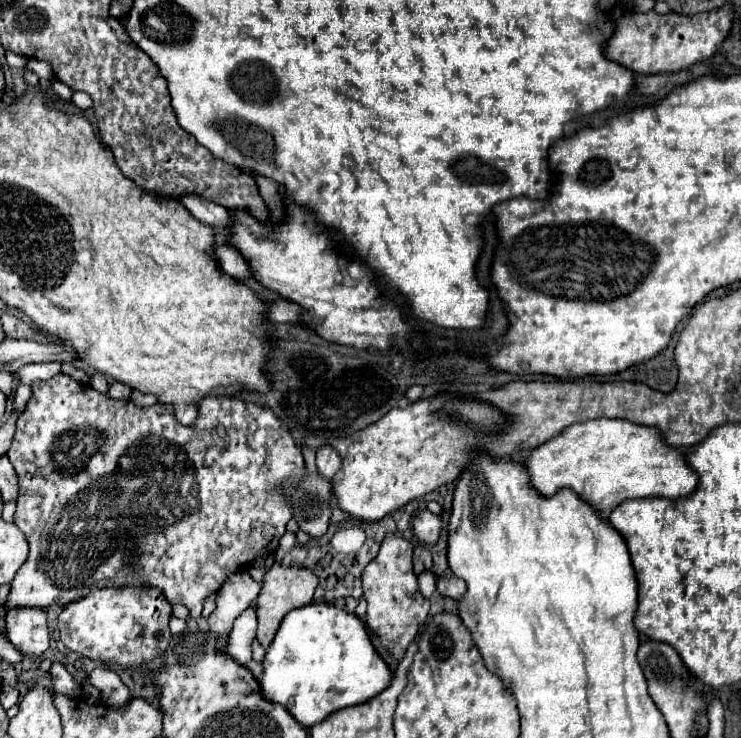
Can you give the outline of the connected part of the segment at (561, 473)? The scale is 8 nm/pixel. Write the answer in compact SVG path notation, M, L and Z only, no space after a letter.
M594 419L570 425L558 437L532 449L522 465L530 475L530 485L540 495L552 497L560 489L572 489L596 509L600 519L606 519L626 499L678 499L690 495L698 485L698 475L686 465L682 451L666 445L658 429L622 419Z

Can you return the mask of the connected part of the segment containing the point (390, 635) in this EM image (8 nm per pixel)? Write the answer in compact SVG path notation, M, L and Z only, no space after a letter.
M390 533L384 537L378 555L366 565L362 573L364 599L368 603L366 625L376 635L380 645L388 651L390 657L402 659L408 645L418 633L420 625L428 619L430 601L418 591L418 577L412 569L412 543L402 535Z

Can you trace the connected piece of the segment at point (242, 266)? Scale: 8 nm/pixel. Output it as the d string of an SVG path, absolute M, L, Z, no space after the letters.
M216 243L216 257L218 257L222 271L226 271L228 275L232 275L232 277L252 277L248 261L234 247Z

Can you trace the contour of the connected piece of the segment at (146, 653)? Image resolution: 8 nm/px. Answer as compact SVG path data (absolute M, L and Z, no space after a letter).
M154 587L96 589L62 609L58 617L58 631L62 643L82 657L136 669L152 663L166 651L170 643L170 615L170 603Z

